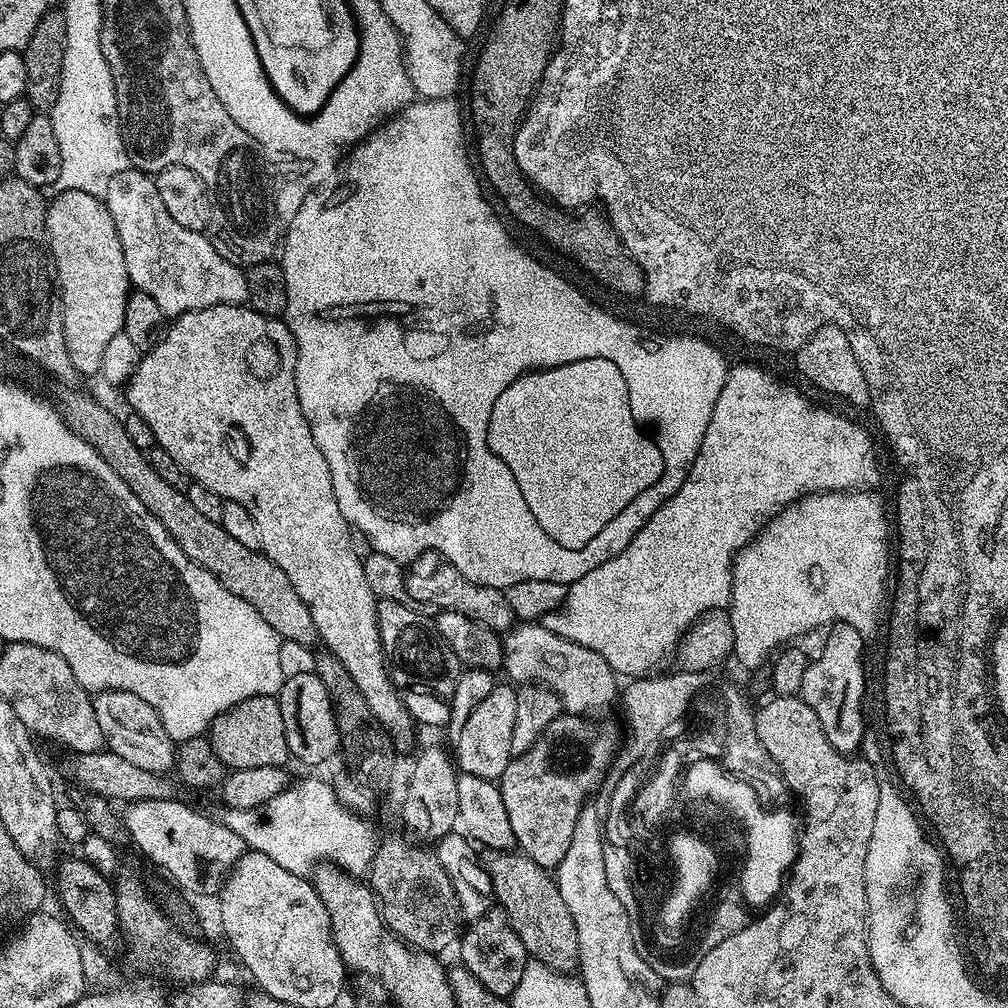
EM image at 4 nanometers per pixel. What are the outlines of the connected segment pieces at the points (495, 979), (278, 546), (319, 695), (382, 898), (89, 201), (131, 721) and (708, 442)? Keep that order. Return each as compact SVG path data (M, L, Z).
M493 906L463 929L459 944L459 963L462 967L470 970L470 974L474 974L474 978L478 978L478 982L482 982L486 990L505 998L511 997L518 982L522 982L522 970L526 970L530 957L522 946L518 934L514 934L506 914L500 911L499 907Z
M219 304L219 305L218 305L218 306L206 306L206 307L205 307L205 308L203 308L203 309L202 309L202 310L194 310L194 311L193 311L193 312L187 312L187 313L186 313L186 314L182 314L182 315L181 315L181 316L178 316L178 317L175 317L175 319L173 319L173 320L172 320L172 321L171 321L171 323L169 323L169 324L168 324L168 325L167 325L167 327L165 327L165 328L164 328L164 329L163 329L163 332L162 332L162 335L161 335L161 337L160 337L160 339L159 339L159 340L157 340L157 341L156 341L156 344L155 344L155 346L154 346L154 347L153 347L153 348L149 348L149 349L147 349L147 351L145 351L145 352L144 352L144 353L143 353L143 355L141 355L141 358L140 358L140 362L139 362L139 364L137 364L137 366L136 366L136 369L135 369L135 370L134 370L134 374L133 374L133 375L132 375L132 377L130 377L130 379L129 379L129 380L128 380L128 383L127 383L127 385L126 385L126 391L128 391L128 404L129 404L129 406L130 406L130 407L132 407L132 408L129 408L129 409L131 409L131 411L132 411L132 412L133 412L133 413L135 413L135 415L137 415L137 416L140 416L140 417L142 417L142 418L143 418L143 420L144 420L144 421L145 421L145 422L146 422L146 424L147 424L147 425L148 425L148 426L150 426L150 430L154 430L154 438L155 438L155 439L156 439L156 444L157 444L157 445L158 445L158 447L159 447L159 448L161 448L161 449L162 449L162 450L166 450L166 454L170 454L170 458L174 458L174 462L178 462L178 466L182 466L182 470L186 470L186 474L187 474L187 475L188 475L188 479L189 479L189 481L192 481L192 482L195 482L195 483L197 483L197 484L201 484L201 485L202 485L202 486L206 486L206 490L214 490L214 494L218 494L218 495L219 495L219 496L220 496L220 498L221 498L221 500L223 500L223 501L225 501L225 502L227 502L227 501L230 501L230 500L233 500L233 501L234 501L234 502L238 502L238 503L239 503L239 504L241 504L241 505L242 505L242 506L246 506L246 510L250 510L250 511L251 511L251 512L252 512L252 517L253 517L253 518L254 518L254 522L255 522L255 523L256 523L256 529L257 529L257 530L258 530L258 535L259 535L259 536L261 536L261 537L262 537L262 542L261 542L261 543L260 543L260 546L259 546L259 551L261 551L261 552L263 552L263 553L264 553L264 555L266 555L266 556L268 556L268 557L270 557L270 558L271 558L271 560L272 560L272 561L273 561L273 562L274 562L274 566L278 566L278 570L282 570L282 574L286 574L286 578L290 578L290 586L294 586L294 591L295 591L295 592L297 592L297 593L298 593L298 598L302 598L302 602L306 602L306 610L310 610L310 618L314 618L314 626L315 626L315 627L316 627L316 634L317 634L317 637L319 637L319 639L320 639L320 640L321 640L321 641L322 641L322 644L323 644L323 640L324 640L324 644L323 644L323 647L324 647L324 648L325 648L325 649L327 649L327 651L329 651L329 652L332 652L332 653L333 653L333 654L334 654L334 655L336 655L336 657L337 657L337 658L339 658L339 660L340 660L340 661L341 661L341 662L342 662L342 666L346 666L346 670L350 670L350 678L354 678L354 686L358 686L358 690L359 690L359 691L360 691L360 693L361 693L361 694L362 694L362 698L366 698L366 706L370 706L370 714L372 714L372 715L373 715L373 718L374 718L374 720L376 720L376 721L377 721L377 723L379 723L379 724L380 724L380 725L381 725L381 727L382 727L382 728L383 728L383 729L384 729L384 731L385 731L385 733L387 733L387 734L388 734L388 736L389 736L389 737L391 737L391 739L392 739L392 740L393 740L393 741L395 741L395 743L396 743L396 744L397 744L397 745L398 745L398 743L400 743L400 744L404 744L404 743L406 743L406 742L407 742L407 740L408 740L408 739L410 739L410 738L411 738L411 736L412 736L412 728L413 728L413 729L414 729L414 721L413 721L413 718L412 718L412 715L411 715L411 714L410 714L410 713L408 713L408 708L407 708L407 706L406 706L406 705L405 705L405 704L404 704L404 697L403 697L403 696L401 696L401 695L400 695L400 693L399 693L399 691L398 691L398 688L397 688L397 685L396 685L396 684L395 684L395 683L394 683L394 680L393 680L393 685L392 685L392 680L391 680L391 678L390 678L390 677L388 677L388 668L389 668L389 665L388 665L388 664L387 664L387 663L386 663L386 657L385 657L385 654L384 654L384 648L383 648L383 646L382 646L382 645L380 645L380 631L379 631L379 630L378 630L378 622L377 622L377 621L376 621L376 606L377 606L377 603L378 603L378 597L376 597L376 595L374 595L374 593L373 593L373 592L372 592L372 591L371 591L371 590L370 590L370 586L366 586L366 574L365 574L365 573L364 573L364 561L363 561L363 559L360 559L360 558L359 558L359 556L358 556L358 555L356 555L356 554L354 554L354 551L353 551L353 547L352 547L352 545L351 545L351 532L352 532L352 528L351 528L351 527L350 527L350 525L349 525L349 522L348 522L348 520L347 520L347 518L346 518L346 517L345 517L345 516L344 516L344 515L343 515L343 514L342 514L342 510L338 510L338 502L337 502L337 501L336 501L336 499L335 499L335 498L334 498L334 482L333 482L333 481L332 481L332 479L331 479L331 478L330 478L330 466L326 466L326 458L322 458L322 450L318 450L318 442L314 442L314 434L310 434L310 426L309 426L309 425L308 425L308 423L307 423L307 422L306 422L306 418L305 418L305 417L304 417L304 415L303 415L303 414L302 414L302 406L301 406L301 405L300 405L300 403L299 403L299 402L298 402L298 390L297 390L297 389L296 389L296 343L295 343L295 342L294 342L294 338L293 338L293 337L292 337L292 332L291 332L291 330L289 330L289 329L288 329L288 325L287 325L287 323L285 323L285 321L284 321L284 320L283 320L283 319L280 319L280 318L277 318L277 317L275 317L275 316L264 316L264 315L262 315L262 313L261 313L261 312L255 312L255 311L254 311L254 310L253 310L253 309L252 309L252 308L251 308L251 307L250 307L250 306L245 306L245 305L244 305L244 304Z
M315 672L310 674L294 674L287 677L278 693L280 709L282 710L282 726L286 726L286 746L289 757L293 761L301 760L304 764L320 764L323 760L328 760L339 749L342 744L342 737L336 725L336 715L330 694Z
M392 836L389 840L379 841L376 857L372 859L370 869L370 887L382 909L383 921L397 937L403 938L414 949L422 952L440 954L448 943L455 941L462 932L460 900L456 897L456 885L441 866L435 851L415 848L407 844L400 836Z
M82 190L57 192L51 197L46 230L56 263L60 303L64 306L66 350L70 350L70 362L81 377L95 377L110 338L124 330L130 281L122 242L107 204Z
M122 690L97 692L92 696L92 705L107 751L118 754L118 758L126 758L126 762L134 762L138 770L153 774L173 771L177 745L170 738L170 734L166 734L166 726L162 726L159 714L149 704L142 702L138 694Z
M746 394L741 400L725 398L712 405L714 414L710 414L710 426L706 426L706 438L702 438L702 446L694 458L692 469L688 471L688 477L682 482L679 490L665 504L658 506L658 510L654 510L654 514L650 514L650 518L642 526L642 530L638 530L638 534L634 534L634 538L630 542L630 546L626 546L626 550L614 554L614 558L610 558L610 562L602 562L602 566L594 566L594 570L590 570L590 574L582 574L582 578L567 585L564 603L542 617L546 630L550 630L570 642L578 642L578 646L586 646L590 650L602 654L602 658L606 658L606 662L611 666L613 672L621 677L643 678L655 673L659 669L656 667L667 656L669 659L675 653L680 639L700 617L705 616L708 612L723 609L732 599L732 562L736 559L737 554L784 508L788 508L795 500L801 500L804 496L811 496L813 492L816 492L816 464L780 464L780 394Z

